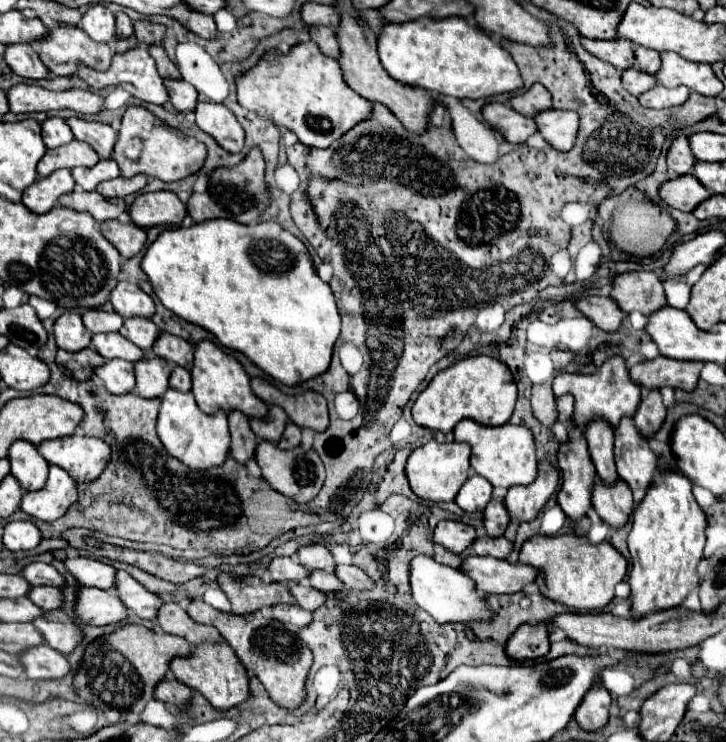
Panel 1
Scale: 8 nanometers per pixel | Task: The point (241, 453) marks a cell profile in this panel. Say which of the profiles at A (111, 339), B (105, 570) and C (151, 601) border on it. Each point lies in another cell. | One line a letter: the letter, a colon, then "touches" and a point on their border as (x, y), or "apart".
A: apart
B: apart
C: apart

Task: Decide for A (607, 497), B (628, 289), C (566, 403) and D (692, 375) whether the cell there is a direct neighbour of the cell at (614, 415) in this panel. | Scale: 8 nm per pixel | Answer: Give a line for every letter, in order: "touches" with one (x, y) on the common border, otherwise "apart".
A: apart
B: apart
C: touches (572, 406)
D: touches (633, 380)

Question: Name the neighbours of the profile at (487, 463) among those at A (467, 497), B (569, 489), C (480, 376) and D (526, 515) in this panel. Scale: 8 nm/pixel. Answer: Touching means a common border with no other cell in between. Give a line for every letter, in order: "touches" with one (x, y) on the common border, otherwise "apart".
A: touches (484, 477)
B: apart
C: touches (478, 422)
D: touches (531, 482)

